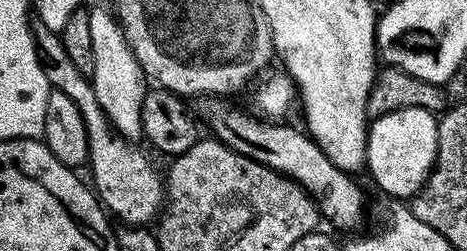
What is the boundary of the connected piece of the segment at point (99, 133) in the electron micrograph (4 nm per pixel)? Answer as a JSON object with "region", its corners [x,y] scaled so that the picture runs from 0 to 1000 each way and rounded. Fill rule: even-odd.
{"region":[[[75,76],[64,116],[73,139],[77,215],[94,279],[94,311],[103,311],[113,363],[146,375],[146,390],[163,406],[171,470],[180,470],[180,518],[188,518],[193,618],[188,673],[193,669],[193,701],[201,713],[199,761],[221,833],[246,880],[261,876],[253,884],[263,896],[319,896],[345,849],[351,809],[351,701],[343,669],[338,685],[336,661],[296,594],[293,570],[274,562],[246,526],[223,438],[214,438],[214,406],[206,406],[206,359],[195,307],[171,295],[171,275],[156,255],[154,231],[146,231],[146,199],[137,199],[131,139],[103,120],[103,104],[94,104],[94,88],[86,76]]]}

